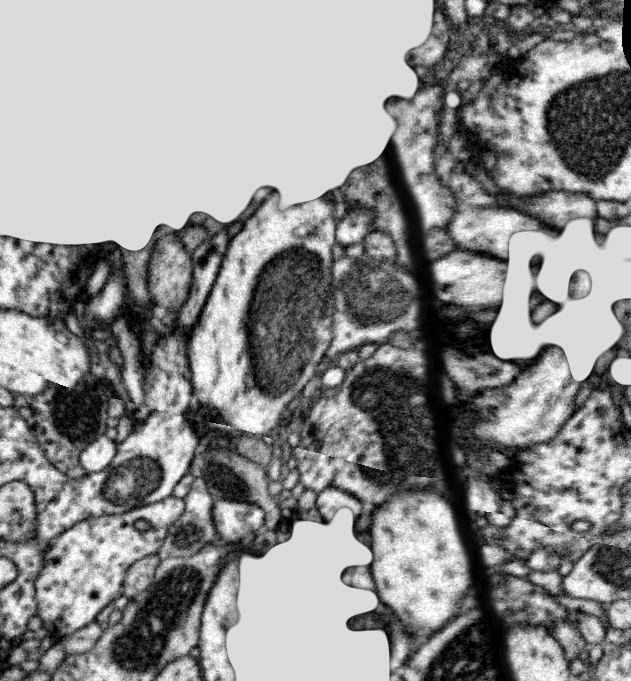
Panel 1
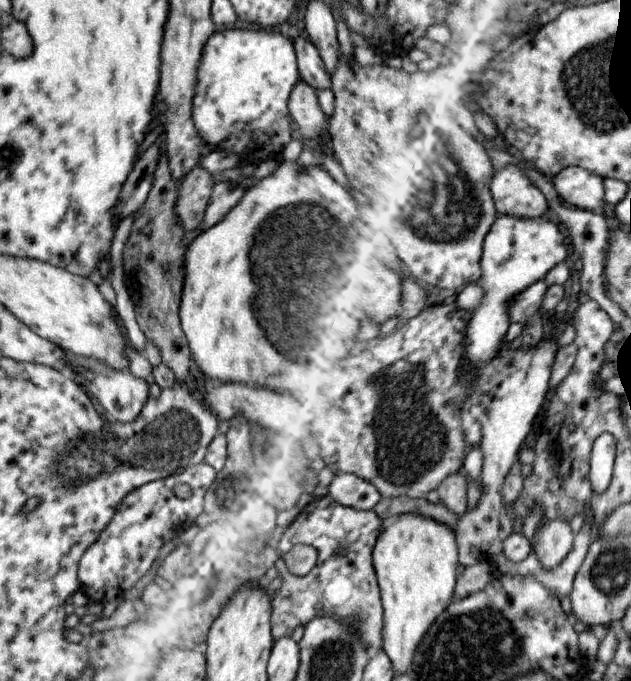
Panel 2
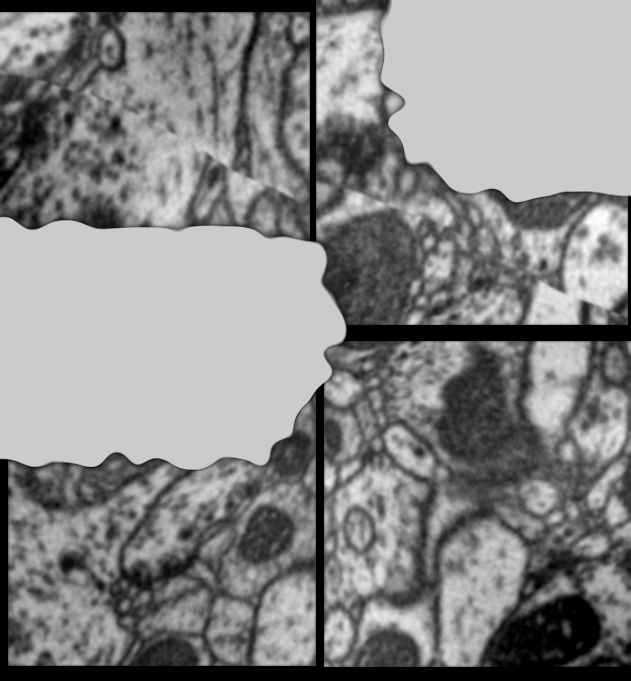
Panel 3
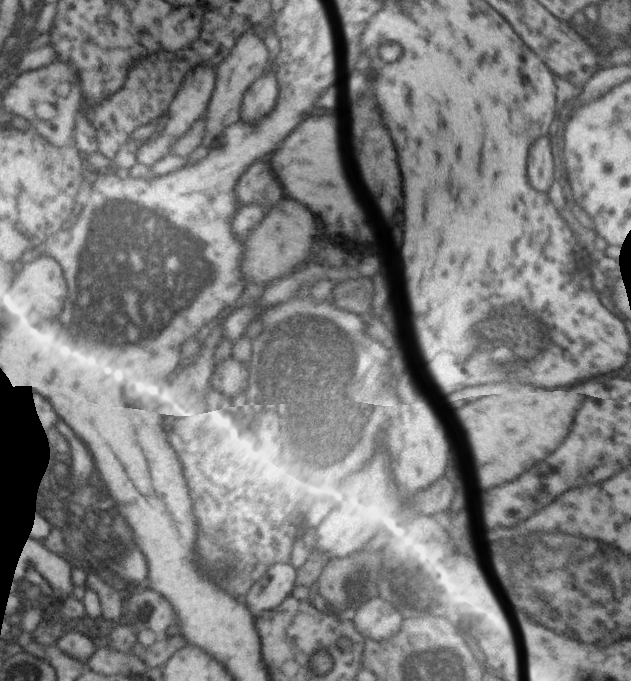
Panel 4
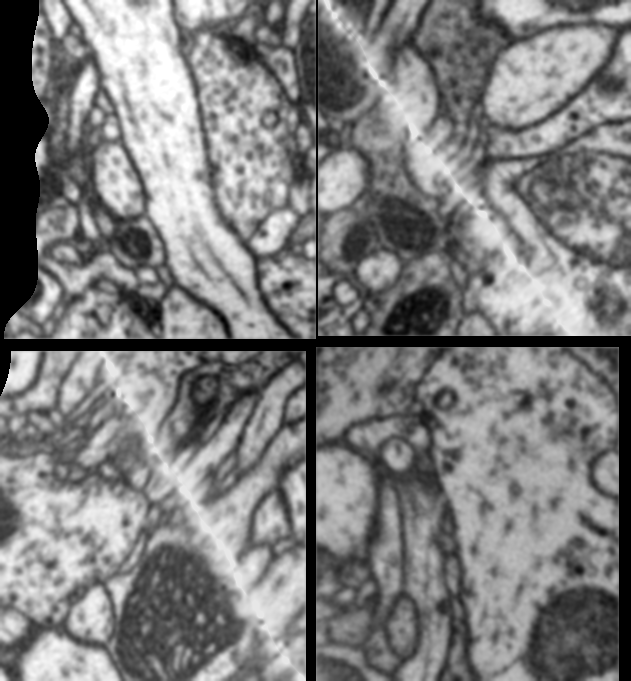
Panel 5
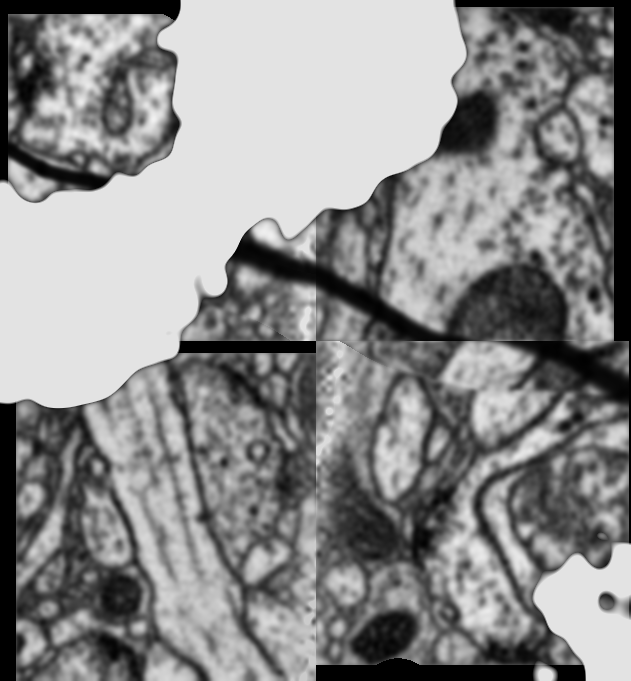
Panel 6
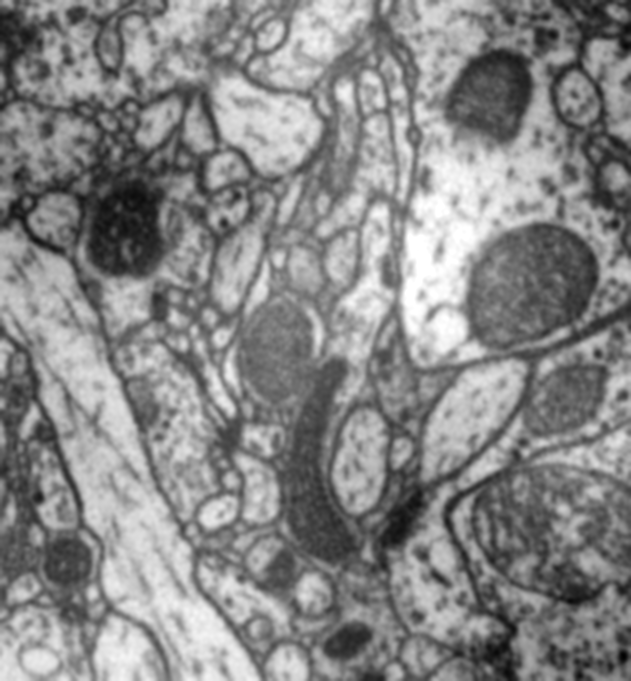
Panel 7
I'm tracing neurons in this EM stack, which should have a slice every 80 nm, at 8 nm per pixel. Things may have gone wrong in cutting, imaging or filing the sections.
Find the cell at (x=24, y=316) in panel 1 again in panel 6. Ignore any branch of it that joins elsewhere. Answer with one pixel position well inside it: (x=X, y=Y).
(x=485, y=369)

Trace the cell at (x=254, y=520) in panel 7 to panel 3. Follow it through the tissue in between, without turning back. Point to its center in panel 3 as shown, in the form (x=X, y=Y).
(x=337, y=387)

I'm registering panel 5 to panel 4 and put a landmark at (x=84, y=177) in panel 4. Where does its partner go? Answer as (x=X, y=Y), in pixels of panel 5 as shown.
(x=146, y=520)

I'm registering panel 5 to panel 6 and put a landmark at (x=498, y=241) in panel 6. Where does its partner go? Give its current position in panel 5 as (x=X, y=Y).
(x=560, y=562)

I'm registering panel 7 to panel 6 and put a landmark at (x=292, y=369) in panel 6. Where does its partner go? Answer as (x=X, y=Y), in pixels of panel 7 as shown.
(x=233, y=345)

